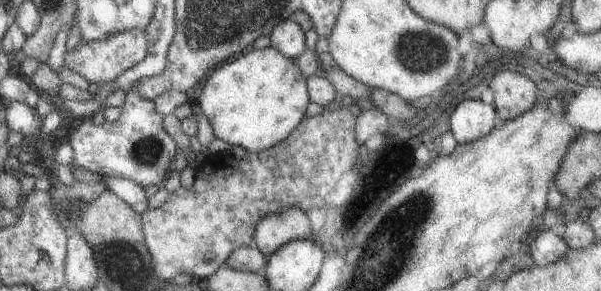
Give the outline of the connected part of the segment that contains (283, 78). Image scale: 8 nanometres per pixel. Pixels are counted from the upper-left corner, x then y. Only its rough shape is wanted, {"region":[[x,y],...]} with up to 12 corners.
{"region":[[288,17],[269,46],[246,49],[200,83],[214,137],[249,152],[304,117],[294,60],[303,29]]}

